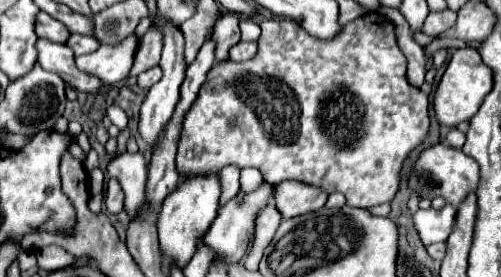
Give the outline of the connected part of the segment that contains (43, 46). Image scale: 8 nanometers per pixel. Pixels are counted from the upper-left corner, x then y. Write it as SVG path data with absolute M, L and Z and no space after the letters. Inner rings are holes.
M48 39L36 41L38 51L38 63L42 69L58 73L66 83L70 83L78 91L88 91L96 95L102 87L102 81L96 81L96 77L88 77L86 73L80 73L74 65L74 53L68 49L68 45L52 43Z

